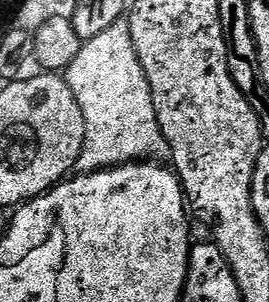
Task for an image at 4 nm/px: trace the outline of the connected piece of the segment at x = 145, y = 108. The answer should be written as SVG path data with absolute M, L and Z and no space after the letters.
M113 21L106 32L87 39L69 64L66 77L86 120L86 140L78 163L83 173L110 170L128 162L160 160L169 153L154 112L152 89L138 60L127 21Z

